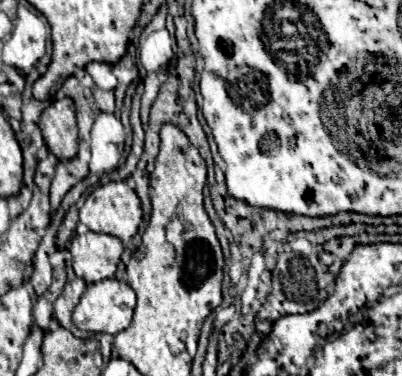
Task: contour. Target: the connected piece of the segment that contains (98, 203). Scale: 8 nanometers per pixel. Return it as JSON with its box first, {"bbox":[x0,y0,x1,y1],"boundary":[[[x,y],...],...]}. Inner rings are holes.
{"bbox":[80,182,142,240],"boundary":[[[108,182],[106,186],[96,188],[84,202],[80,210],[80,222],[88,226],[92,232],[104,232],[118,236],[120,240],[128,240],[138,232],[138,226],[142,222],[142,208],[140,198],[126,182]]]}

